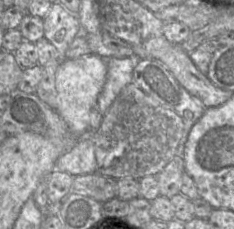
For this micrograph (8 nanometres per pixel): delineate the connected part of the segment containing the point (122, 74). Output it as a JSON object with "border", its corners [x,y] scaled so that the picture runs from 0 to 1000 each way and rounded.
{"border":[[[581,249],[457,253],[457,328],[415,432],[415,476],[444,502],[517,393],[564,358]]]}

